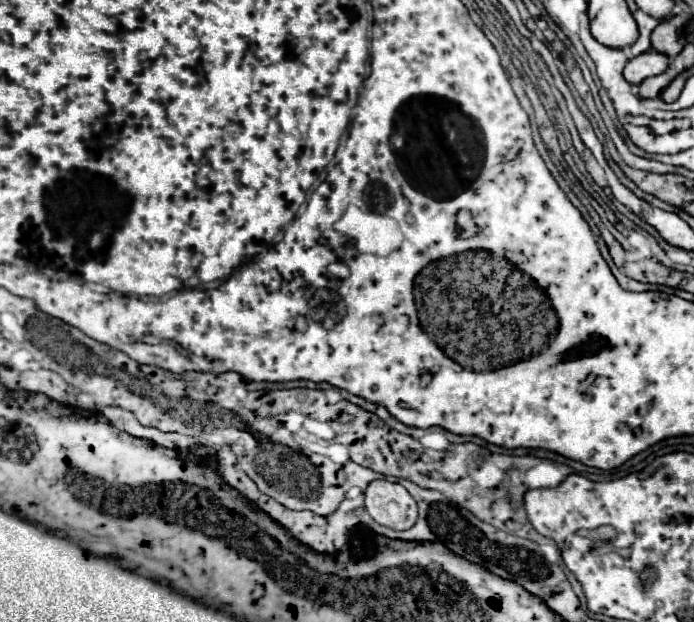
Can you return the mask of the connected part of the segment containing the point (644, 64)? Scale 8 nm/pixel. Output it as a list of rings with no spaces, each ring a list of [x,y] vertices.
[[[650,49],[628,61],[628,65],[624,67],[624,79],[632,85],[640,85],[644,79],[664,73],[668,69],[668,63],[670,61],[666,55]]]

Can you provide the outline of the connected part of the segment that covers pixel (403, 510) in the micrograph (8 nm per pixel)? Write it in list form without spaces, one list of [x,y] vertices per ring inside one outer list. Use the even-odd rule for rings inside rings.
[[[372,481],[366,491],[366,511],[370,517],[390,529],[410,529],[418,519],[416,501],[400,483]]]

